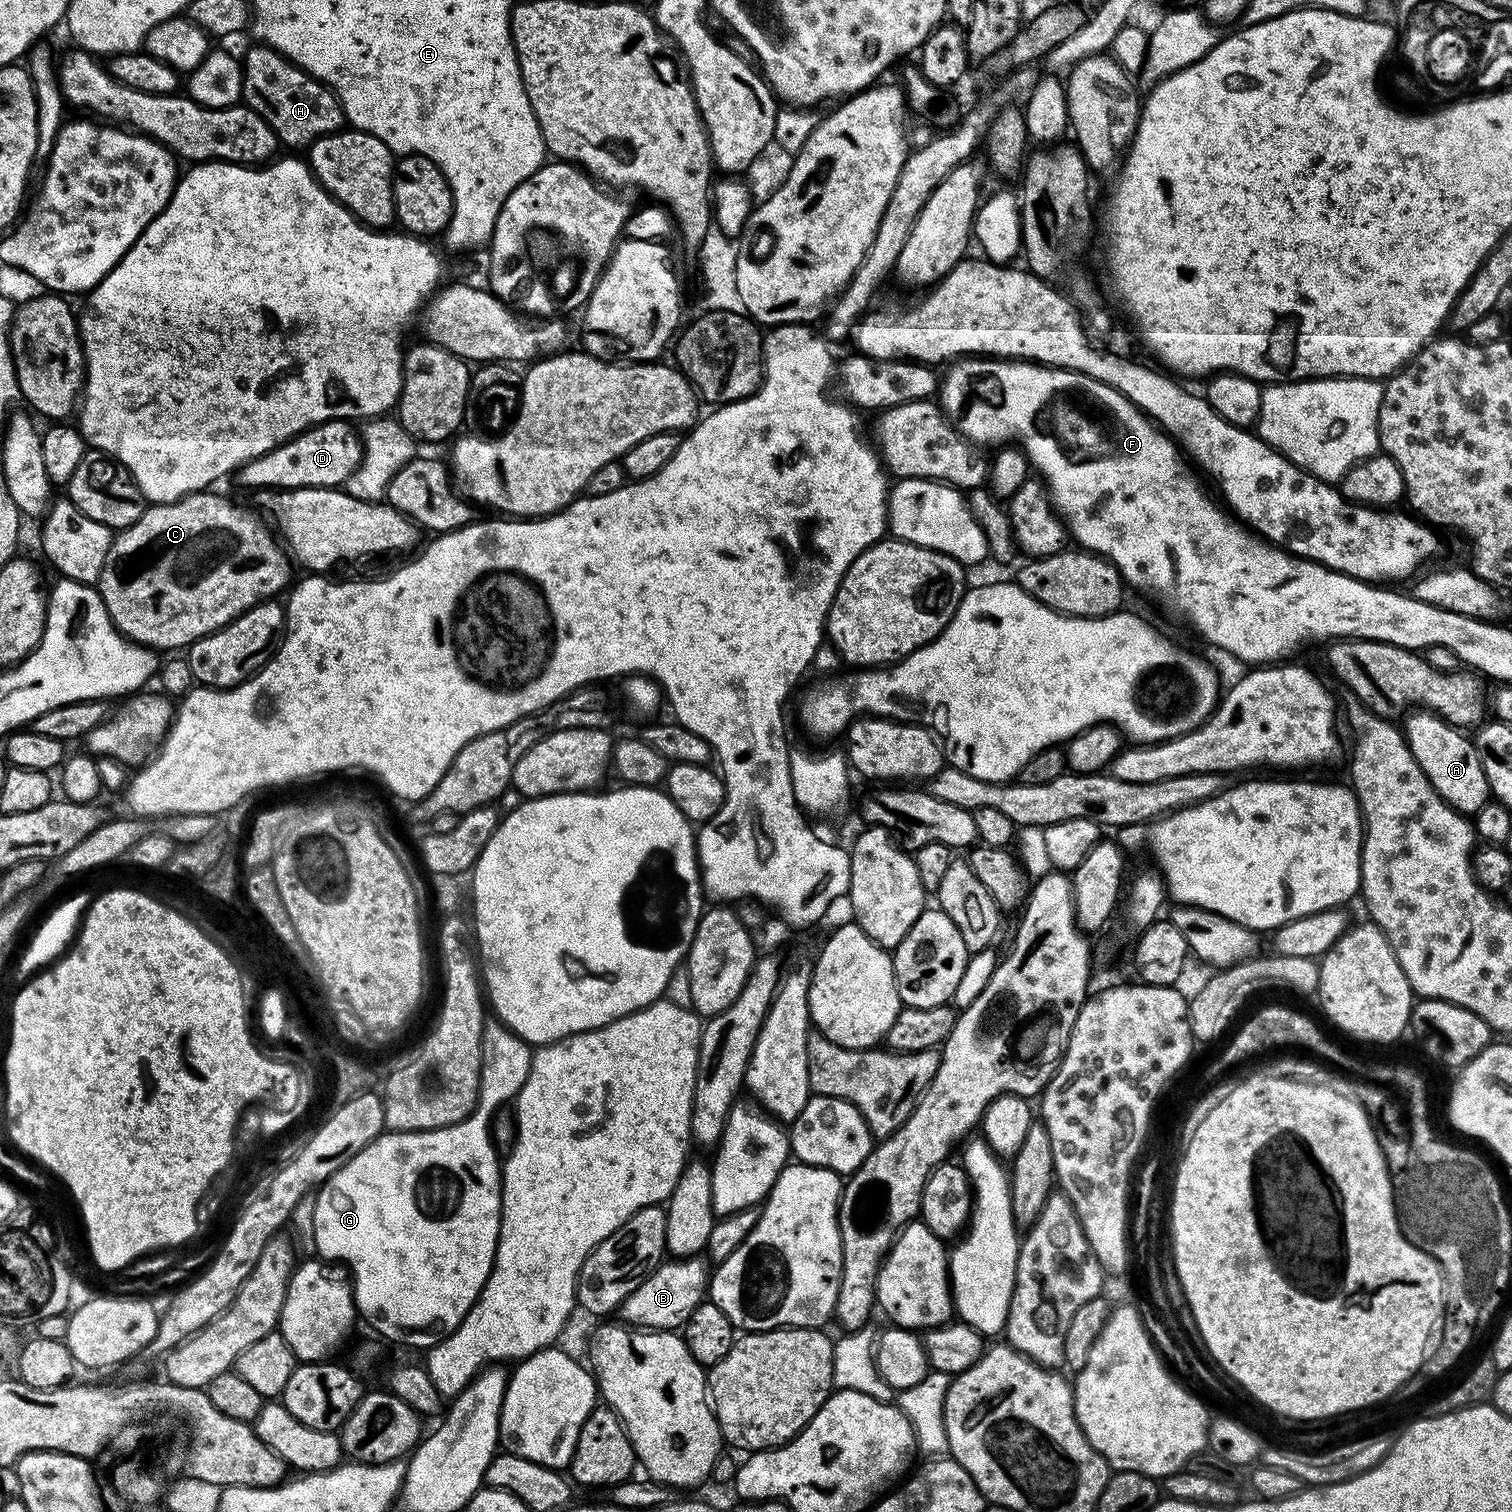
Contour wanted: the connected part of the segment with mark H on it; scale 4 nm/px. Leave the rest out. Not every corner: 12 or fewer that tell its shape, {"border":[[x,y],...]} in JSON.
{"border":[[272,48],[242,56],[242,100],[281,145],[345,127],[330,88]]}

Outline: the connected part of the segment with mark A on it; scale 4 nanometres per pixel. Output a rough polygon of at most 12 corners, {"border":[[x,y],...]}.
{"border":[[1416,710],[1402,731],[1418,766],[1461,814],[1490,800],[1461,729]]}

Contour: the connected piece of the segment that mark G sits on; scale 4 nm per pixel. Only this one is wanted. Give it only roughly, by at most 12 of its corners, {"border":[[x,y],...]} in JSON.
{"border":[[485,1019],[471,1116],[385,1131],[320,1185],[315,1251],[427,1350],[500,1240],[491,1122],[533,1045]]}

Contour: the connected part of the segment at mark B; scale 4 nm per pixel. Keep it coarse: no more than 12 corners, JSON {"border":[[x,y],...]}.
{"border":[[668,1258],[620,1303],[636,1330],[676,1332],[705,1303],[710,1264]]}

